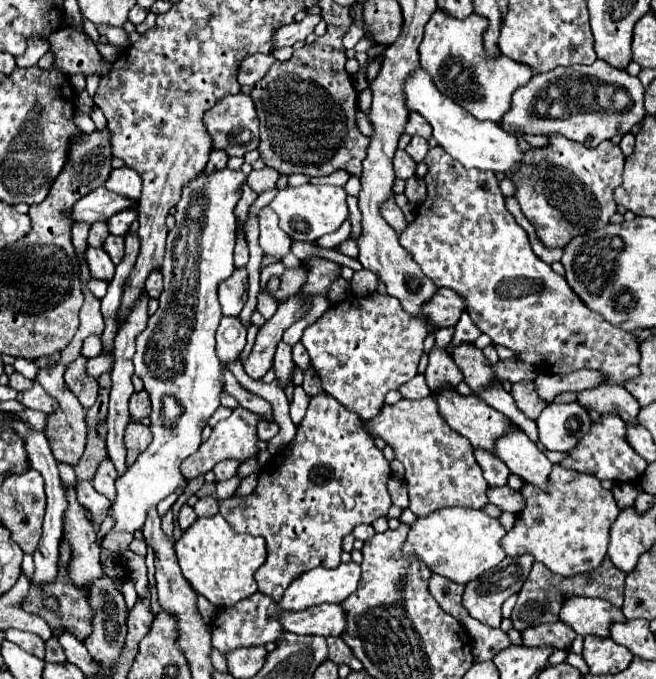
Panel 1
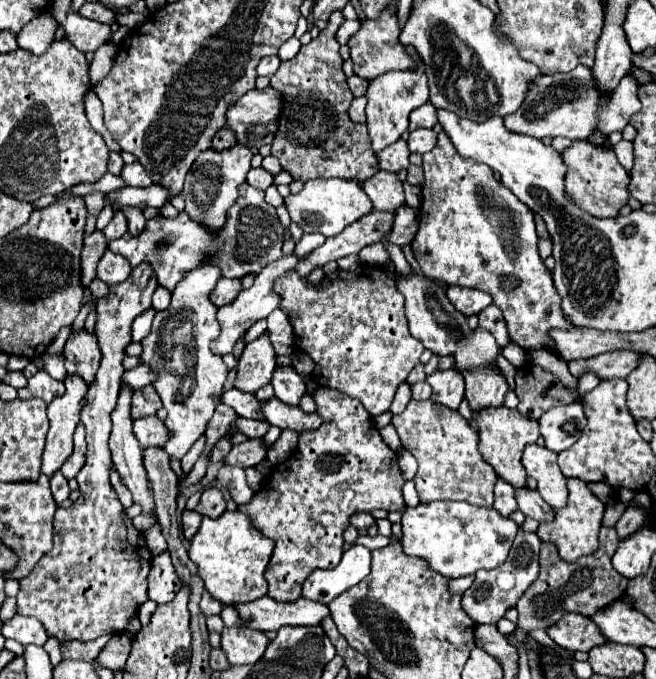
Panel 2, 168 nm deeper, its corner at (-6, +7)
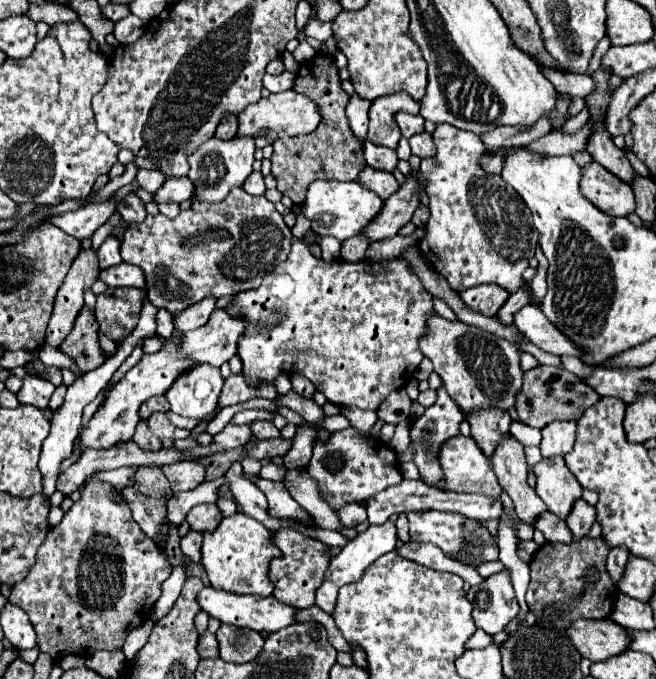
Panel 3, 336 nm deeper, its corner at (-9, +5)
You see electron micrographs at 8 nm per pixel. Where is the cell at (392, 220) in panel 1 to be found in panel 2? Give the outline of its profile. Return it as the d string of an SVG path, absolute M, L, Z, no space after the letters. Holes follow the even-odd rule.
M378 171L370 179L362 183L362 189L372 199L374 209L384 211L396 211L400 205L404 205L404 193L402 193L402 181L396 173Z

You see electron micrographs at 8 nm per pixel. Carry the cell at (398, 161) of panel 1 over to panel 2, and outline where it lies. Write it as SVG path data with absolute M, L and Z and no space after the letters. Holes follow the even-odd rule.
M398 139L396 143L392 143L386 149L382 149L382 151L376 153L378 167L382 171L390 171L390 173L396 173L400 169L408 169L408 165L410 165L408 155L410 155L410 149L408 149L406 141Z

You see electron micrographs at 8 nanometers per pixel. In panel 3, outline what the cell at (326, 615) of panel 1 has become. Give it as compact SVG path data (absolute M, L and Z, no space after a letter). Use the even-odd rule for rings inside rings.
M203 587L197 595L197 601L201 605L201 609L205 613L209 613L211 617L219 619L221 623L229 623L229 625L237 625L237 627L247 627L253 631L265 631L265 633L273 633L279 631L283 627L289 627L291 623L295 623L295 607L283 605L281 601L277 601L275 597L251 597L251 595L235 595L235 593L227 593L227 591L217 591L213 587Z

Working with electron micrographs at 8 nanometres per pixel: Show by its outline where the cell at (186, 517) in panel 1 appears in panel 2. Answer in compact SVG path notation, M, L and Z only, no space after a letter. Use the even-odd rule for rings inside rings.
M184 511L184 515L182 515L182 533L184 533L184 537L186 537L188 541L196 535L196 531L198 531L198 527L200 527L200 521L202 521L202 517L200 517L198 513L194 513L194 511Z

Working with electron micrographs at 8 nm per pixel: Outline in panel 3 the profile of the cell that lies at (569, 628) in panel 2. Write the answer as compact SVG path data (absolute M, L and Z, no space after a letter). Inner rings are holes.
M579 619L579 623L571 623L567 635L575 643L575 649L581 653L581 657L587 657L591 661L605 661L629 647L627 631L611 619Z

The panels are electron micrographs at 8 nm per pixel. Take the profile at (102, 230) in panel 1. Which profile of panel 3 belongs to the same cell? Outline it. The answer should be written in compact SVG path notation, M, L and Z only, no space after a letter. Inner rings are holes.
M73 263L63 287L55 297L55 309L47 327L47 345L59 347L69 335L75 317L83 309L83 295L99 279L99 271L99 263Z

